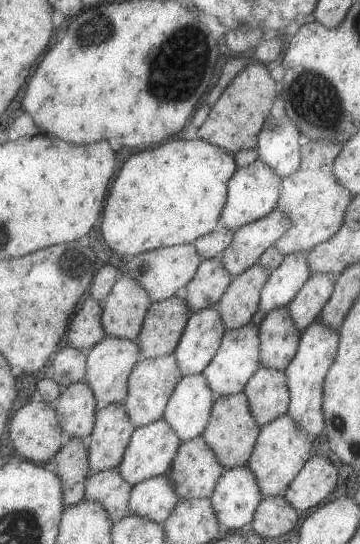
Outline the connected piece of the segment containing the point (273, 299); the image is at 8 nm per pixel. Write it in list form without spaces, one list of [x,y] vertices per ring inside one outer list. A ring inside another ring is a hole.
[[[293,253],[286,257],[283,264],[271,272],[262,292],[260,310],[271,313],[272,310],[287,307],[312,277],[307,253]]]

